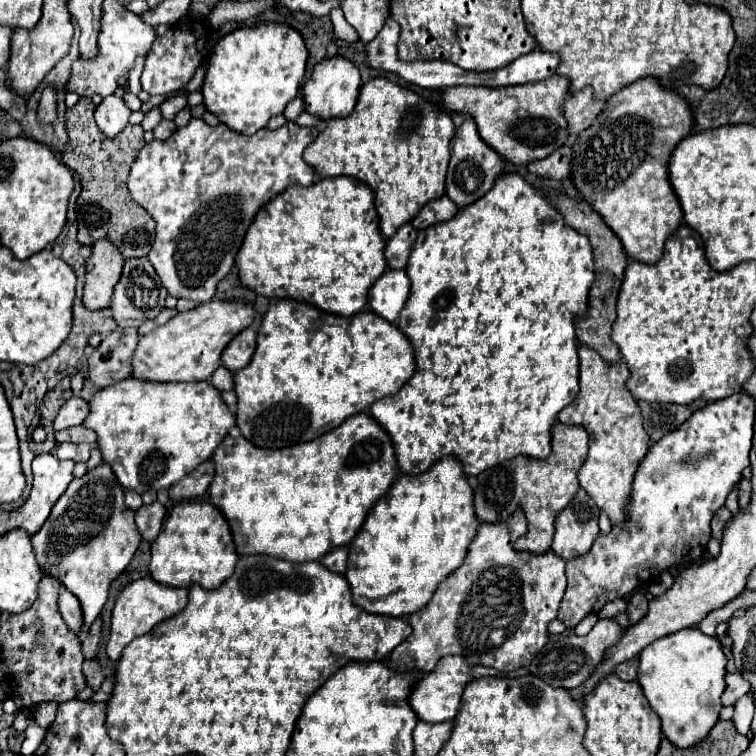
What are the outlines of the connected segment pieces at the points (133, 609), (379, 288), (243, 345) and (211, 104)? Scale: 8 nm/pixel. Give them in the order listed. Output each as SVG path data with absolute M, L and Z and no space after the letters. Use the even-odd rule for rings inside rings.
M152 577L138 579L138 581L132 581L130 585L126 585L122 589L122 593L118 595L116 605L112 609L110 641L108 641L108 647L106 647L106 651L112 651L110 657L118 661L122 657L124 647L132 639L148 633L154 625L162 623L164 619L170 619L170 617L178 615L186 607L186 599L188 599L188 589L184 589L184 587L168 587L168 585L162 585L162 583L154 581Z
M386 269L372 285L368 305L386 321L396 323L410 295L410 279L404 269Z
M248 327L242 333L238 333L238 337L234 337L234 341L230 341L230 345L224 349L222 365L230 371L240 371L250 363L254 351L256 351L256 329Z
M260 23L226 33L208 57L208 71L202 85L204 105L230 129L252 135L266 127L270 117L282 115L286 105L298 95L306 61L308 49L304 37L290 25Z

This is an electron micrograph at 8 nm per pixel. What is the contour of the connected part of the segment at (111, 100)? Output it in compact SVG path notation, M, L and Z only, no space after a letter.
M112 95L112 97L102 99L102 103L96 107L94 119L106 137L116 137L128 125L130 115L132 115L132 111L124 103L124 99Z

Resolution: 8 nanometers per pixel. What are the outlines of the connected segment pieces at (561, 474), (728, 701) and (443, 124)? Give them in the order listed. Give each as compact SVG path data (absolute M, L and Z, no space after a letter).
M556 423L552 427L552 453L546 459L532 459L518 455L502 465L494 465L476 475L472 481L474 507L480 521L496 523L498 517L504 521L520 505L528 519L528 533L516 541L516 549L530 553L546 553L554 537L554 521L558 513L574 499L578 485L578 469L584 465L588 453L588 433L580 425Z
M726 675L726 691L722 693L722 705L734 705L734 701L738 701L742 695L746 695L750 691L750 683L740 675Z
M376 77L362 87L358 103L348 117L332 117L328 121L326 129L320 131L314 143L304 151L304 159L316 169L320 177L350 175L374 189L380 231L388 239L400 225L412 221L428 201L444 195L444 177L450 161L448 143L454 131L456 127L444 109L386 77Z

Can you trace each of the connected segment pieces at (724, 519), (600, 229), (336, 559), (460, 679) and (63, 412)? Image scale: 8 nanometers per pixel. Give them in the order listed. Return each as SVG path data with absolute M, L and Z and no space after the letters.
M720 507L718 509L718 513L714 515L714 519L712 519L712 537L714 539L722 539L722 531L724 531L724 527L726 527L726 523L732 519L732 513L726 509L726 507Z
M548 191L548 201L560 209L560 213L564 215L566 223L572 225L576 231L586 233L590 237L592 249L594 249L594 265L596 265L596 281L590 287L590 307L588 307L588 315L584 319L576 321L576 337L580 345L586 345L590 349L594 349L602 359L606 359L606 363L614 365L622 359L618 345L610 339L612 333L612 323L616 319L616 301L618 301L618 293L620 293L620 285L624 281L624 269L626 269L626 253L624 247L620 243L620 239L616 237L616 233L604 223L604 219L586 203L576 203L574 199L566 197L566 195L558 195L556 191Z
M342 547L342 549L334 549L330 551L326 557L322 557L322 565L326 565L330 571L334 573L346 573L346 549L348 547Z
M446 655L446 657L442 657L438 661L436 669L430 671L428 675L424 675L422 681L416 685L414 693L410 695L410 705L416 709L418 719L428 721L428 723L452 721L458 715L462 693L466 689L464 685L468 685L474 679L472 669L474 667L470 667L466 657L462 657L462 655Z
M70 397L64 403L64 407L60 409L58 417L54 419L54 429L60 431L60 429L72 427L72 425L82 425L84 419L88 417L88 413L90 413L88 401L84 401L82 397Z

